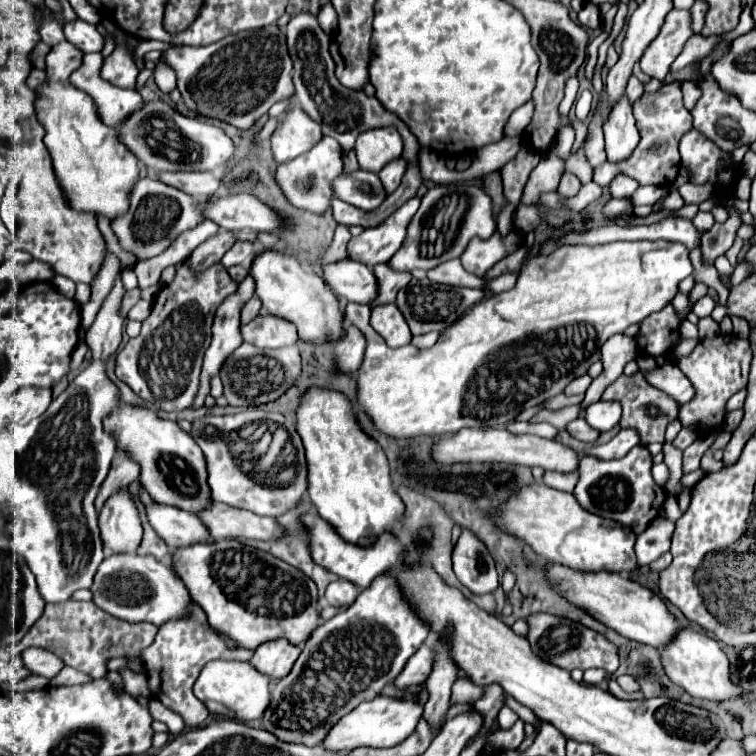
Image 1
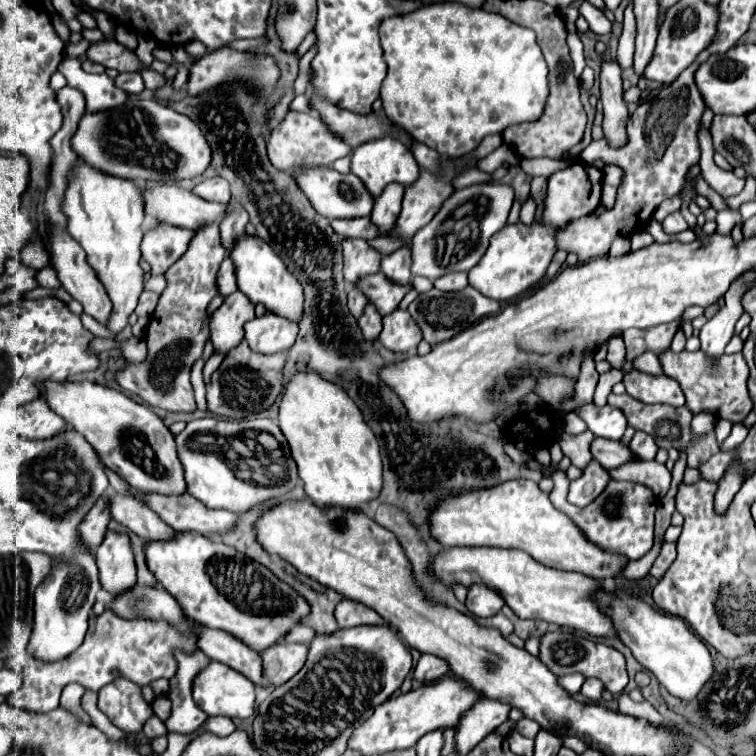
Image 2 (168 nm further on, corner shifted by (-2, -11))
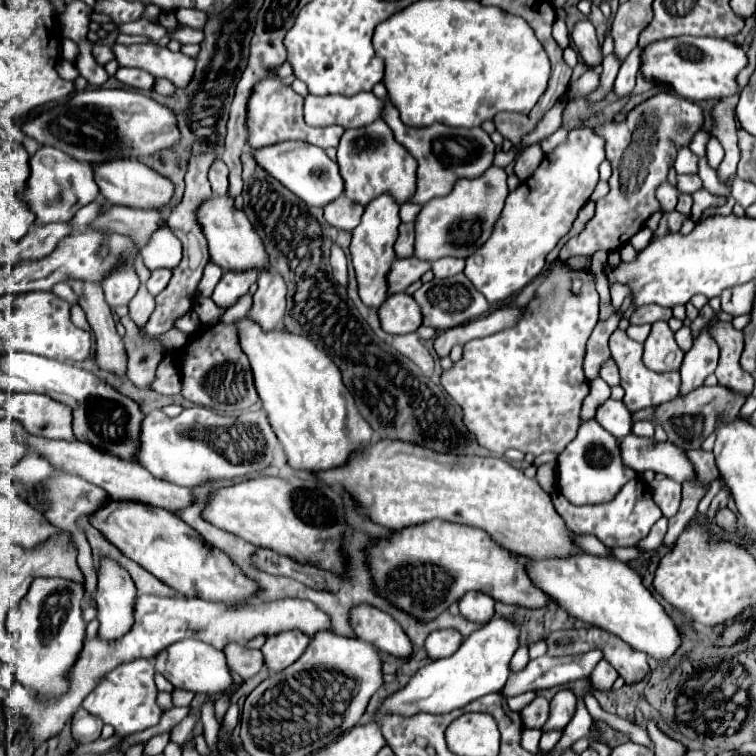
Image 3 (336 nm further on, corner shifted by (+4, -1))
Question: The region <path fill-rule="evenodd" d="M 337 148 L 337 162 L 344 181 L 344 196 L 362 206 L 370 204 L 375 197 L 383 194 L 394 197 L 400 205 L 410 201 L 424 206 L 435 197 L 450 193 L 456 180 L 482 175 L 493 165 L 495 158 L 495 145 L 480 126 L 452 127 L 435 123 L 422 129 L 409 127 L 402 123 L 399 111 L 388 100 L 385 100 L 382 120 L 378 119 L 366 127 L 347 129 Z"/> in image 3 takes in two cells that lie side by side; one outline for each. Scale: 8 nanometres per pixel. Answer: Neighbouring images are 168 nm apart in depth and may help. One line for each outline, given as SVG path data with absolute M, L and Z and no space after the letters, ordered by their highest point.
M385 100L382 120L392 129L395 139L418 162L416 191L410 196L410 203L424 206L435 197L450 193L456 180L479 177L493 165L495 145L480 126L467 128L435 123L422 129L409 127L402 123L399 111L388 100Z
M378 119L366 127L347 129L338 145L337 162L344 181L344 196L366 206L383 194L394 197L400 205L410 200L416 191L418 162L395 139L392 129Z

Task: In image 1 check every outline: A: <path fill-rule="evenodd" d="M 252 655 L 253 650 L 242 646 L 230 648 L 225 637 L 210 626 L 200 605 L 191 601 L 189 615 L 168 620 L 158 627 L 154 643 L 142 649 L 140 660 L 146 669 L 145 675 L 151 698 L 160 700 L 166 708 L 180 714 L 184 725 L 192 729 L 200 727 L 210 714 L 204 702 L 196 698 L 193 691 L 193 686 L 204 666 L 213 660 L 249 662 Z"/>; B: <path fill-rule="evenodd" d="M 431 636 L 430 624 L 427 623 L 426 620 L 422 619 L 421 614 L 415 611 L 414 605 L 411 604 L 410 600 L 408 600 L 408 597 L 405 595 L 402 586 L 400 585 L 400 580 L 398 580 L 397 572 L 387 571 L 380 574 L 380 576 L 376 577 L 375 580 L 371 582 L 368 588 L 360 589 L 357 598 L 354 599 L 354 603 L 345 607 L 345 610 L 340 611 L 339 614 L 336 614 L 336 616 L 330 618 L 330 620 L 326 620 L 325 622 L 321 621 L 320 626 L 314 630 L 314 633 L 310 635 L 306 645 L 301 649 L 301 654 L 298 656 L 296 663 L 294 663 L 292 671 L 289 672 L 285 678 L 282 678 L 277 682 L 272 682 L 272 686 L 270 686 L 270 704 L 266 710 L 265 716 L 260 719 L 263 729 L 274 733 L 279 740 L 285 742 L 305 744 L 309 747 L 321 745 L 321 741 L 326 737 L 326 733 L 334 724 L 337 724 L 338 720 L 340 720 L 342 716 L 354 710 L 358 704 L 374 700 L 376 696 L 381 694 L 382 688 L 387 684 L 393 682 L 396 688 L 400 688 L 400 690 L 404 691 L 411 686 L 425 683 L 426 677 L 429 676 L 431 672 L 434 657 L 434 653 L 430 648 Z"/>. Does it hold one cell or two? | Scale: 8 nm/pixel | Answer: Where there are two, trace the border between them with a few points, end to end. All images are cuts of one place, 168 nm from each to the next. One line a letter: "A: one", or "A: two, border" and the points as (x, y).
A: one
B: two, border (429, 640), (405, 662), (404, 667), (393, 681)

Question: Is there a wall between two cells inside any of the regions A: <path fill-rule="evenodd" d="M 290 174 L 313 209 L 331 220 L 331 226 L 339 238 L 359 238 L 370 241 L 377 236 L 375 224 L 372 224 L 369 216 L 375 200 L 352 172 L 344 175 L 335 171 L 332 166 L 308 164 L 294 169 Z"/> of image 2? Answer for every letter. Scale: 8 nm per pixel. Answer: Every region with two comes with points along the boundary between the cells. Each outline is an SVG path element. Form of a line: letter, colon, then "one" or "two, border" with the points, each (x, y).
A: two, border (369, 216), (340, 217), (331, 220)

